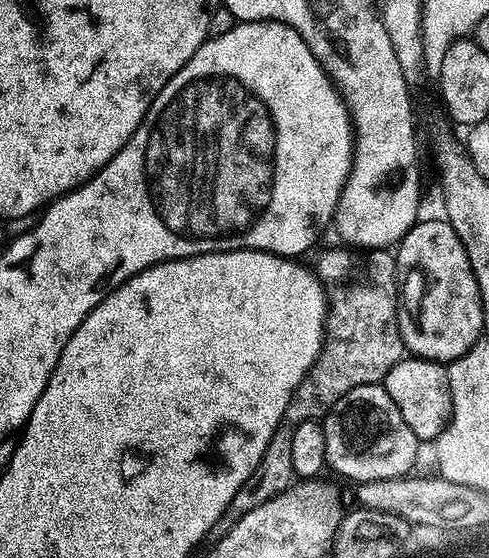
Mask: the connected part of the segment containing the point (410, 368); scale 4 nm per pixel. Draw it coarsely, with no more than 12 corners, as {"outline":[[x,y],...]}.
{"outline":[[407,356],[384,382],[419,441],[453,411],[447,366]]}

